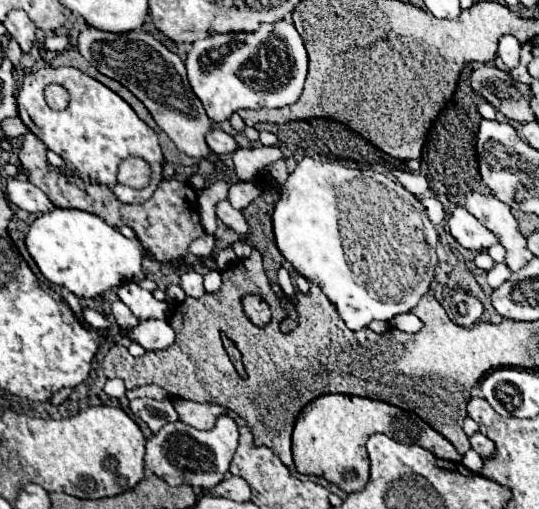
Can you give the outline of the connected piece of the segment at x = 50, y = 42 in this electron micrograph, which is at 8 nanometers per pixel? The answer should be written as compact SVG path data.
M67 35L64 36L52 36L46 38L44 42L43 48L46 51L55 51L55 52L62 52L67 48L69 45L69 37Z

